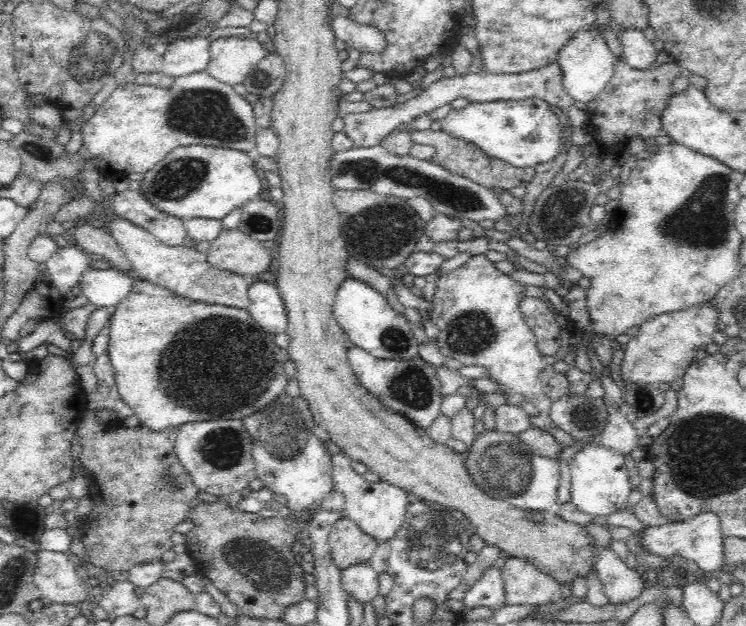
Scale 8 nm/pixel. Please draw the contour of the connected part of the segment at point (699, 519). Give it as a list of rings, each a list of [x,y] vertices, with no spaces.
[[[714,513],[695,514],[692,518],[686,518],[682,522],[664,522],[662,526],[644,525],[638,542],[640,548],[648,554],[655,554],[665,558],[680,555],[682,558],[696,562],[699,568],[708,572],[720,569],[723,560],[723,534],[720,528],[720,521],[718,521],[718,517]]]

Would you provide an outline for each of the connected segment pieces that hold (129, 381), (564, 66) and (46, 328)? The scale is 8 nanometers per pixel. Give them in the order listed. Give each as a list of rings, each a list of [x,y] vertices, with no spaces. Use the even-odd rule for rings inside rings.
[[[136,278],[130,288],[130,292],[117,303],[116,311],[111,316],[110,343],[107,354],[110,356],[112,367],[116,376],[116,385],[124,403],[140,419],[140,426],[152,431],[164,432],[178,428],[190,422],[212,422],[220,419],[242,421],[247,416],[256,412],[262,412],[275,399],[278,399],[285,391],[288,378],[284,371],[284,364],[289,360],[289,354],[276,345],[275,336],[266,332],[252,317],[247,309],[214,304],[210,302],[198,302],[185,296],[179,296],[171,290],[152,284],[144,279]]]
[[[595,25],[572,34],[572,38],[562,46],[556,61],[562,71],[564,90],[572,97],[573,104],[584,102],[589,106],[592,105],[593,100],[597,99],[608,86],[615,69],[615,60],[616,57]]]
[[[60,315],[42,320],[32,334],[20,339],[20,342],[15,346],[16,351],[25,354],[46,343],[46,345],[54,345],[64,351],[71,352],[72,340],[66,337],[66,330],[59,325],[59,318]]]

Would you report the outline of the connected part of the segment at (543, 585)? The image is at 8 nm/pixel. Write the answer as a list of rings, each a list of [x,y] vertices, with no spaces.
[[[509,557],[499,567],[509,604],[542,606],[562,598],[563,584],[530,562]]]

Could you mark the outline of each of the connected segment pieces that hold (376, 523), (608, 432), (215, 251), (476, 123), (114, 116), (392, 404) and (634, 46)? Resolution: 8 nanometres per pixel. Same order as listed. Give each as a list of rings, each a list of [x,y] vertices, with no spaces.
[[[343,452],[331,455],[334,491],[342,493],[345,501],[345,514],[353,520],[366,534],[373,536],[377,542],[391,539],[400,530],[405,521],[409,507],[408,494],[401,487],[383,481],[366,482],[354,473],[350,466],[351,458]]]
[[[618,405],[607,406],[605,428],[597,441],[615,450],[618,454],[626,455],[639,443],[639,437],[634,424],[627,418],[628,409]]]
[[[238,227],[223,228],[209,244],[205,253],[210,266],[239,274],[247,279],[264,272],[271,261],[272,251]]]
[[[518,98],[514,100],[498,100],[496,102],[470,103],[463,109],[452,109],[441,120],[441,130],[453,134],[478,146],[488,156],[499,158],[518,168],[534,167],[539,164],[552,163],[558,165],[558,153],[563,148],[563,135],[560,119],[550,109],[550,105],[542,98]]]
[[[205,70],[202,72],[195,72],[194,74],[185,74],[184,76],[173,79],[172,86],[158,87],[154,85],[138,84],[134,81],[126,82],[126,84],[118,84],[114,91],[104,99],[102,104],[95,106],[94,115],[84,122],[81,128],[82,146],[86,147],[89,153],[89,160],[92,166],[98,170],[99,174],[110,180],[128,179],[130,174],[143,174],[149,170],[162,159],[165,159],[170,153],[178,148],[184,146],[212,146],[225,147],[233,150],[245,151],[252,153],[256,147],[256,133],[257,124],[255,123],[255,114],[253,111],[253,104],[248,103],[243,96],[238,95],[232,86],[218,82],[212,78]]]
[[[354,346],[347,351],[347,362],[370,395],[417,428],[428,429],[441,414],[443,396],[437,370],[421,354],[414,358],[378,358]]]
[[[624,28],[618,39],[622,46],[621,57],[632,68],[646,68],[656,60],[658,51],[654,49],[652,41],[646,39],[642,30]]]

